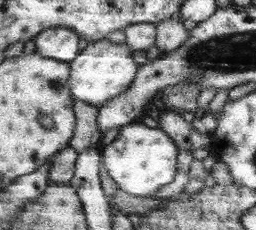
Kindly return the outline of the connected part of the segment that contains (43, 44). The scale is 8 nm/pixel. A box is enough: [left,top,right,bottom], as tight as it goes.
[34,28,80,63]

